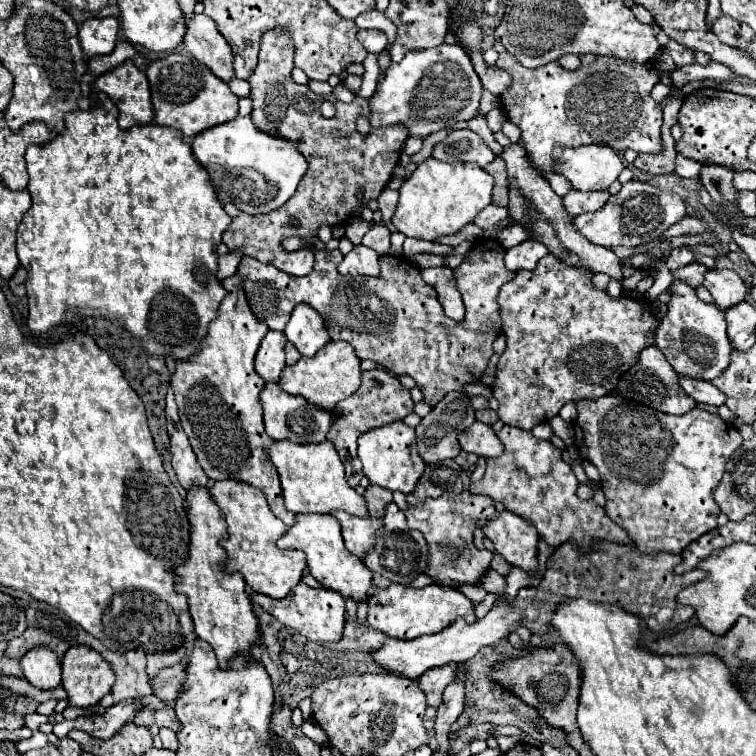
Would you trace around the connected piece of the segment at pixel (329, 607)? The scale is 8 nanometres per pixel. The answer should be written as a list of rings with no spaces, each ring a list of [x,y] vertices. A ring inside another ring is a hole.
[[[300,581],[292,589],[292,593],[288,593],[282,601],[272,599],[268,595],[256,595],[256,593],[252,595],[252,601],[262,605],[262,609],[272,613],[280,623],[296,629],[298,633],[302,633],[304,637],[312,641],[326,643],[326,641],[338,641],[342,637],[342,629],[346,621],[346,607],[340,593],[334,593],[330,589],[312,589]]]

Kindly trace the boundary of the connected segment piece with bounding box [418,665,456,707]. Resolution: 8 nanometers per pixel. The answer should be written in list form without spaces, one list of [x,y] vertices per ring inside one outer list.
[[[442,665],[436,669],[428,669],[428,673],[422,673],[418,679],[420,689],[426,693],[426,701],[430,707],[438,707],[442,703],[442,691],[448,683],[452,683],[456,677],[454,667]]]

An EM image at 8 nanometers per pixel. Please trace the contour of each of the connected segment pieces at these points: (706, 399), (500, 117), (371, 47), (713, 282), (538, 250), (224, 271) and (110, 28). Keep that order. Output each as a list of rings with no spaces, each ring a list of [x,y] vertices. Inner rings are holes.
[[[680,377],[678,379],[680,387],[698,403],[708,403],[708,405],[724,405],[726,397],[724,393],[720,393],[720,389],[716,389],[712,383],[702,381],[702,379],[690,379],[690,377]]]
[[[494,107],[492,111],[488,111],[486,121],[488,121],[488,127],[490,127],[490,129],[496,133],[496,131],[500,131],[502,123],[506,121],[506,115],[504,115],[504,111],[502,111],[500,107]]]
[[[360,29],[358,31],[358,41],[364,45],[366,51],[370,53],[382,53],[386,47],[386,35],[376,31],[376,29]]]
[[[712,269],[706,271],[704,287],[714,297],[720,309],[728,309],[746,297],[746,285],[742,277],[732,269]]]
[[[528,239],[528,241],[508,249],[504,255],[504,263],[506,263],[506,269],[510,269],[510,271],[534,269],[544,255],[548,255],[548,249],[540,241]]]
[[[230,251],[228,255],[220,257],[220,271],[218,271],[218,277],[226,279],[226,277],[232,277],[236,273],[236,267],[238,267],[238,261],[242,259],[240,253],[236,251]]]
[[[92,17],[80,25],[78,33],[86,57],[112,53],[116,45],[116,35],[118,35],[118,21],[114,17],[104,17],[104,19]]]

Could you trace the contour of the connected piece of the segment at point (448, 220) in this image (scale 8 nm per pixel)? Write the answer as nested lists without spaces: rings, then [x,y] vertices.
[[[428,157],[400,187],[400,201],[392,225],[406,237],[436,241],[458,233],[492,203],[494,179],[476,163],[442,163]]]

